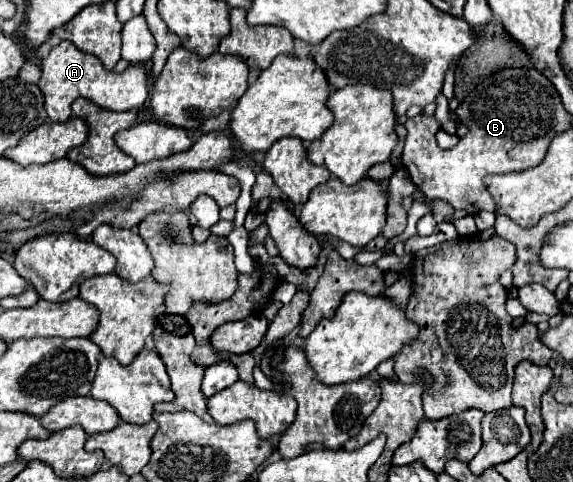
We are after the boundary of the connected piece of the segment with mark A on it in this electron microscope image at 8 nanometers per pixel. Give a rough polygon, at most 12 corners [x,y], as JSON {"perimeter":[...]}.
{"perimeter":[[68,40],[42,60],[52,122],[80,96],[116,112],[148,98],[142,64],[106,70]]}

